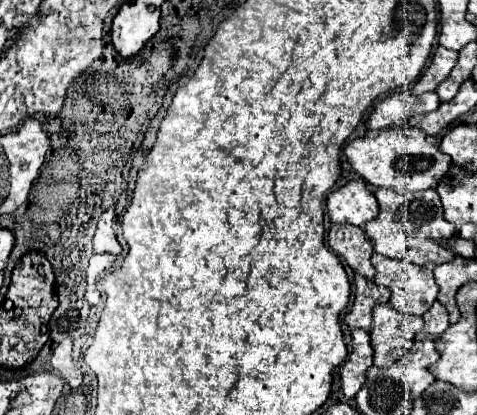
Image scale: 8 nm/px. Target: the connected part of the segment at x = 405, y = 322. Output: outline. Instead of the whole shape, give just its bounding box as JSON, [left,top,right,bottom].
[371,303,423,367]

